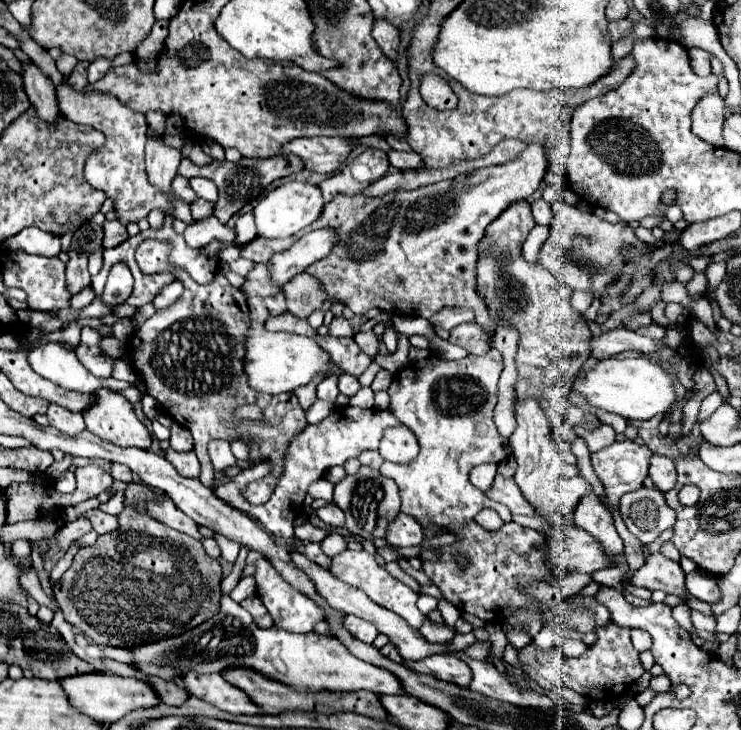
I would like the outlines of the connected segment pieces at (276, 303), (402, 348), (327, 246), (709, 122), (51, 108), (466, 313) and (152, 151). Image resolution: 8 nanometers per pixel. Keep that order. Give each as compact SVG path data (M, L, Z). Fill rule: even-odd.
M278 294L274 298L266 298L266 306L268 306L270 314L274 314L274 312L282 314L286 310L286 298L284 298L284 294Z
M398 336L398 350L390 356L374 356L374 362L378 362L390 374L398 374L408 364L408 350L410 350L408 338Z
M320 228L304 234L292 248L276 254L270 260L274 282L278 286L284 286L292 276L304 272L312 262L326 258L326 254L330 254L334 248L334 242L338 242L338 234L334 234L334 230Z
M714 92L700 98L692 110L692 132L712 146L724 146L722 124L724 124L724 98Z
M36 62L22 64L22 80L24 80L24 90L32 106L36 108L38 116L44 122L54 122L58 116L58 102L52 80L38 68Z
M446 308L446 310L440 310L430 322L432 322L432 326L440 324L442 328L452 330L458 324L472 322L472 320L474 320L474 310L470 310L470 308Z
M148 132L146 142L146 174L150 178L152 186L158 186L158 190L170 194L174 198L170 182L178 172L178 164L182 160L182 154L178 150L172 150L160 142L160 136Z

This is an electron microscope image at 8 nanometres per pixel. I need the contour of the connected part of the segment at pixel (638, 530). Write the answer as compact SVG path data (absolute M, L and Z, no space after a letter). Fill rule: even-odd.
M646 486L620 498L620 514L626 528L646 546L676 522L676 514L666 504L664 494L658 488Z

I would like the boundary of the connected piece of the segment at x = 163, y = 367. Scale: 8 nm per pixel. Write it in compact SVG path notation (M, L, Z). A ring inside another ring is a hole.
M176 269L174 273L177 279L184 286L184 294L168 308L168 310L158 310L152 318L148 318L142 328L138 328L132 338L130 338L130 348L132 348L132 364L140 376L144 376L148 394L154 396L164 412L172 416L178 424L190 430L194 436L194 452L198 460L202 462L202 474L206 478L214 478L214 466L208 456L208 442L210 440L236 440L244 438L248 444L258 446L264 461L272 466L271 473L260 482L254 482L246 488L244 496L254 502L262 504L270 498L278 478L282 475L282 454L286 446L290 444L292 436L302 432L306 428L306 416L298 404L298 398L294 392L284 392L284 394L258 394L256 390L250 390L250 384L246 382L246 372L244 368L244 350L246 350L246 332L250 330L250 310L246 304L246 296L242 290L230 286L224 274L218 274L210 284L202 286L194 282L185 271ZM244 404L256 404L262 410L262 420L238 420L234 416L234 410Z

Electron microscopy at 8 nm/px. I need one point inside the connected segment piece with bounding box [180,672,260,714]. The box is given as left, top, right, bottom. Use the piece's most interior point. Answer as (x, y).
(212, 688)

